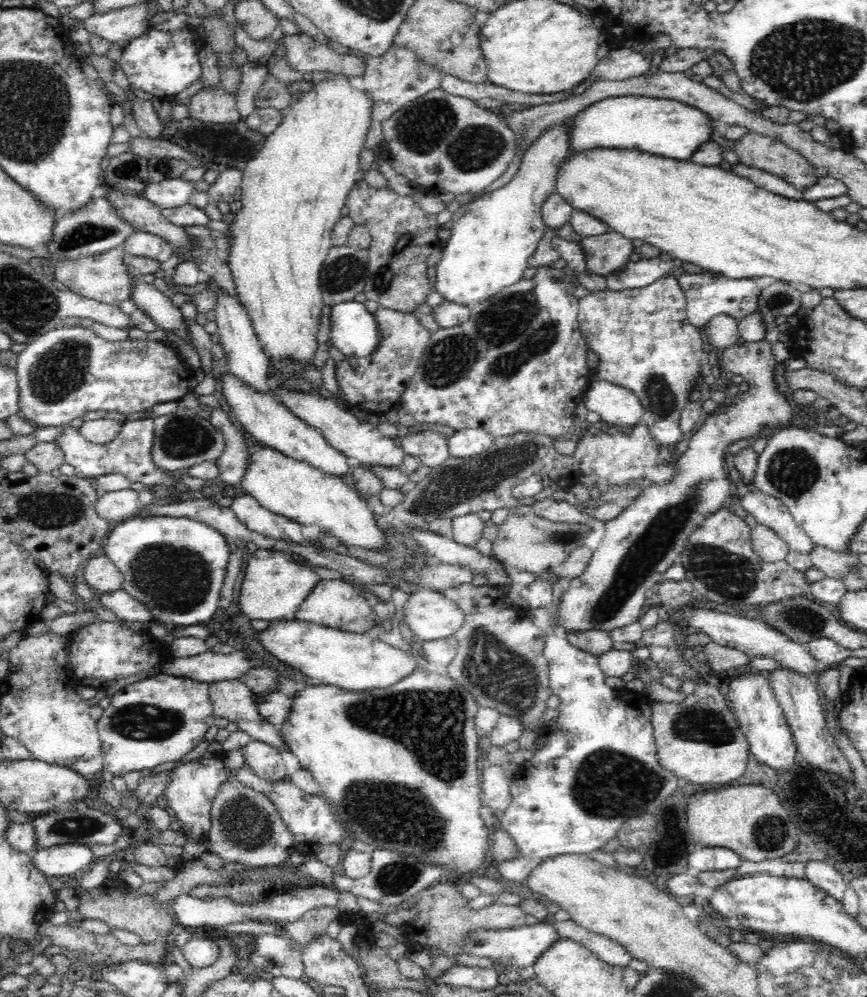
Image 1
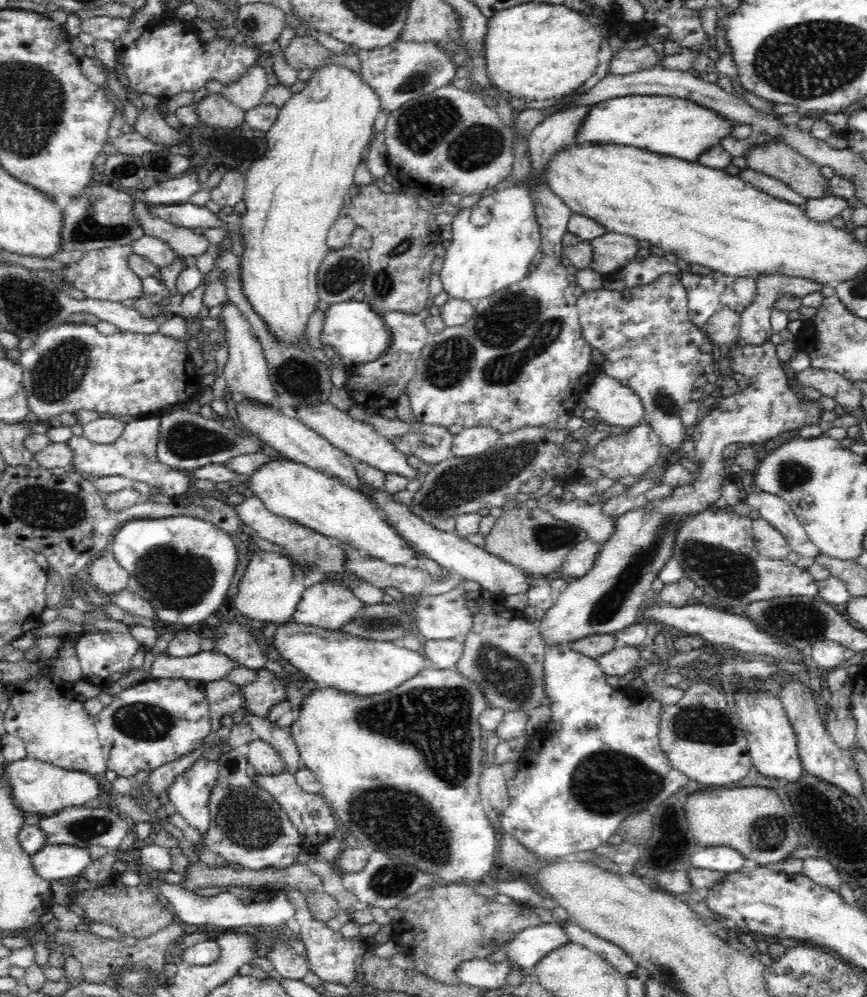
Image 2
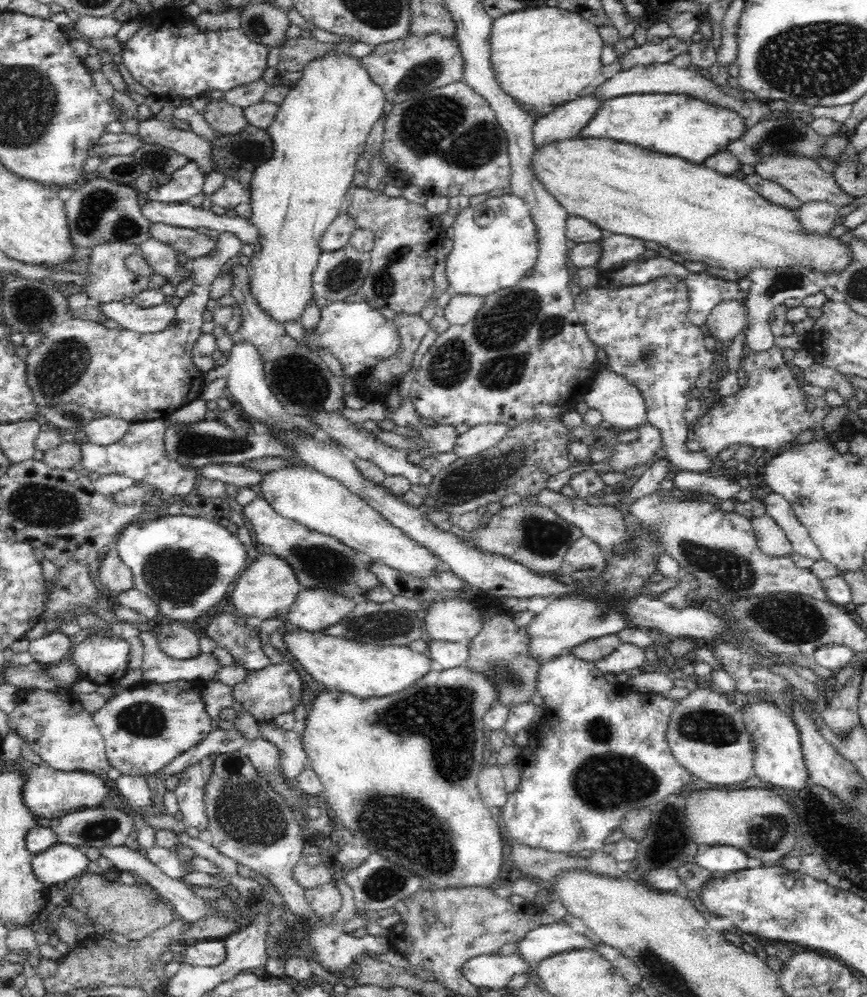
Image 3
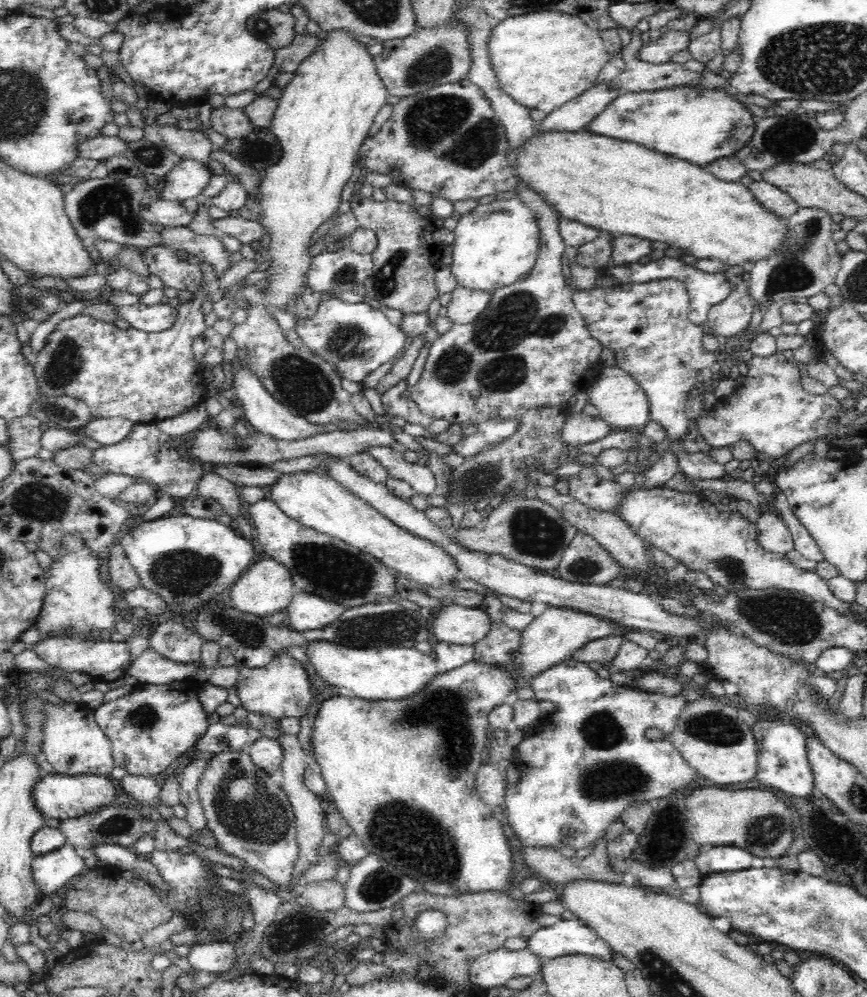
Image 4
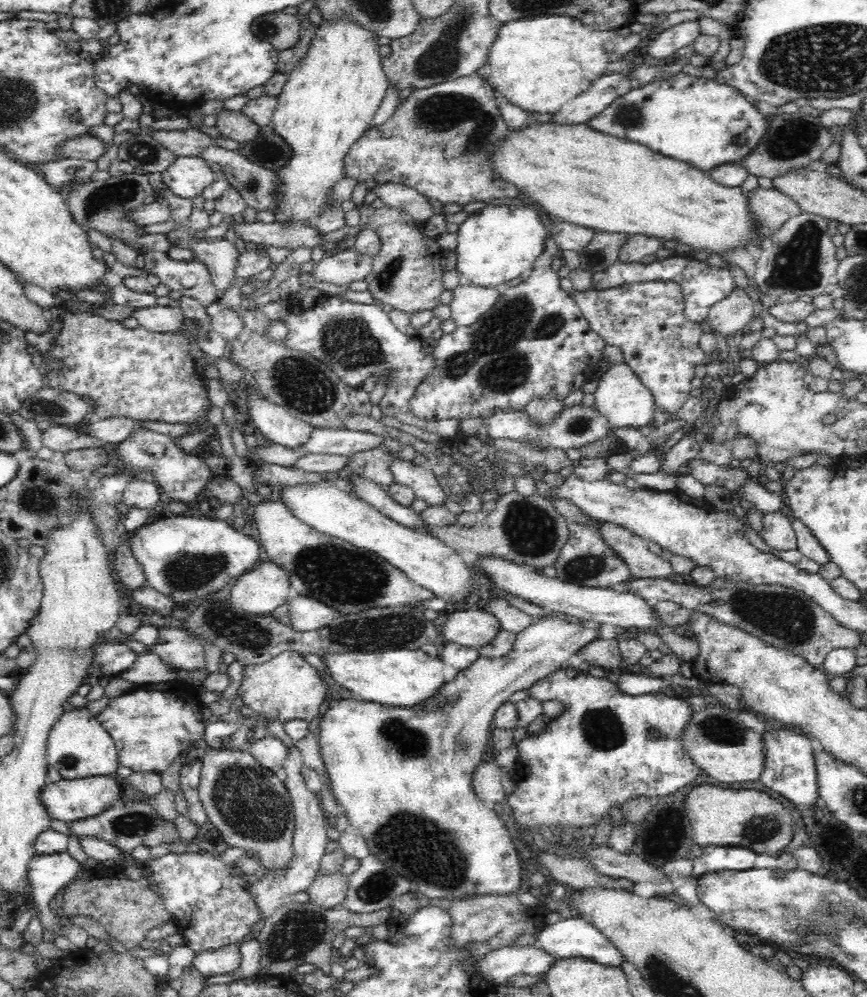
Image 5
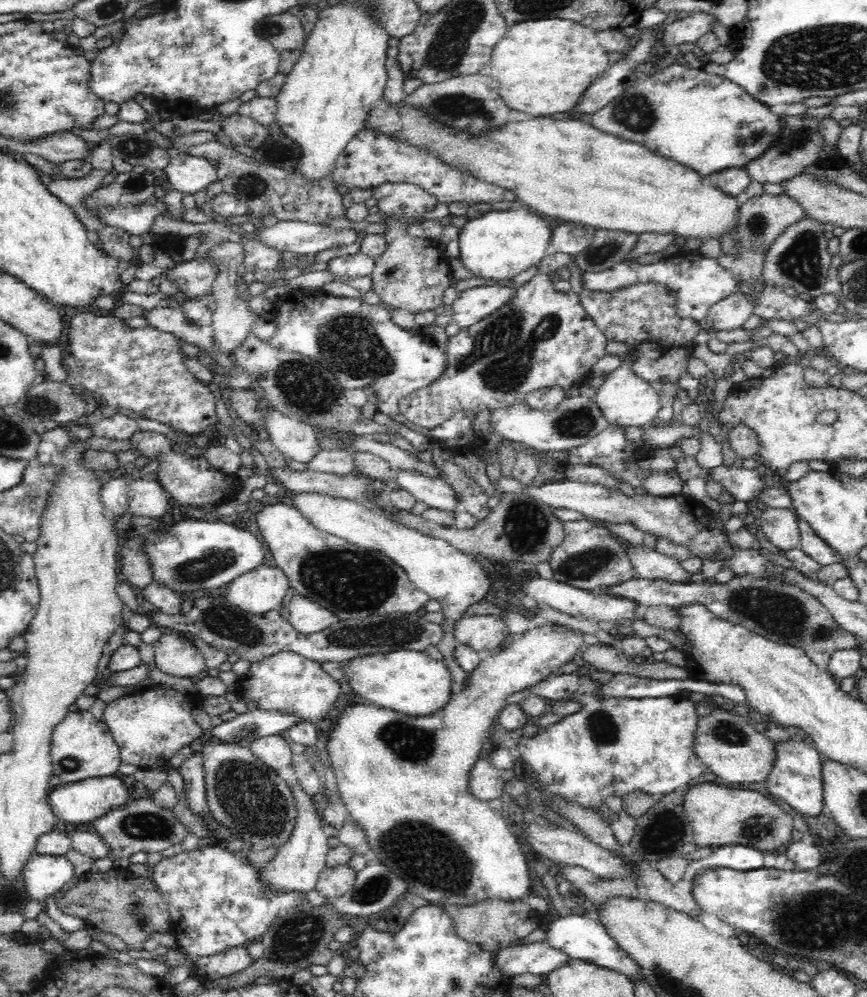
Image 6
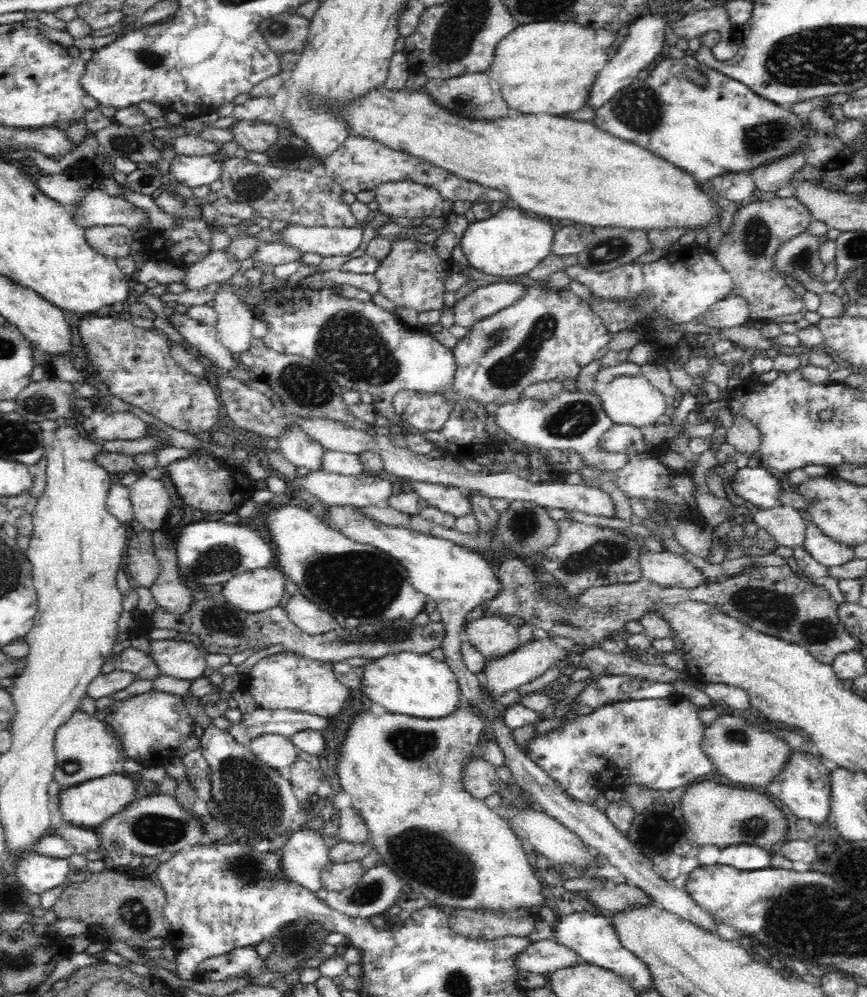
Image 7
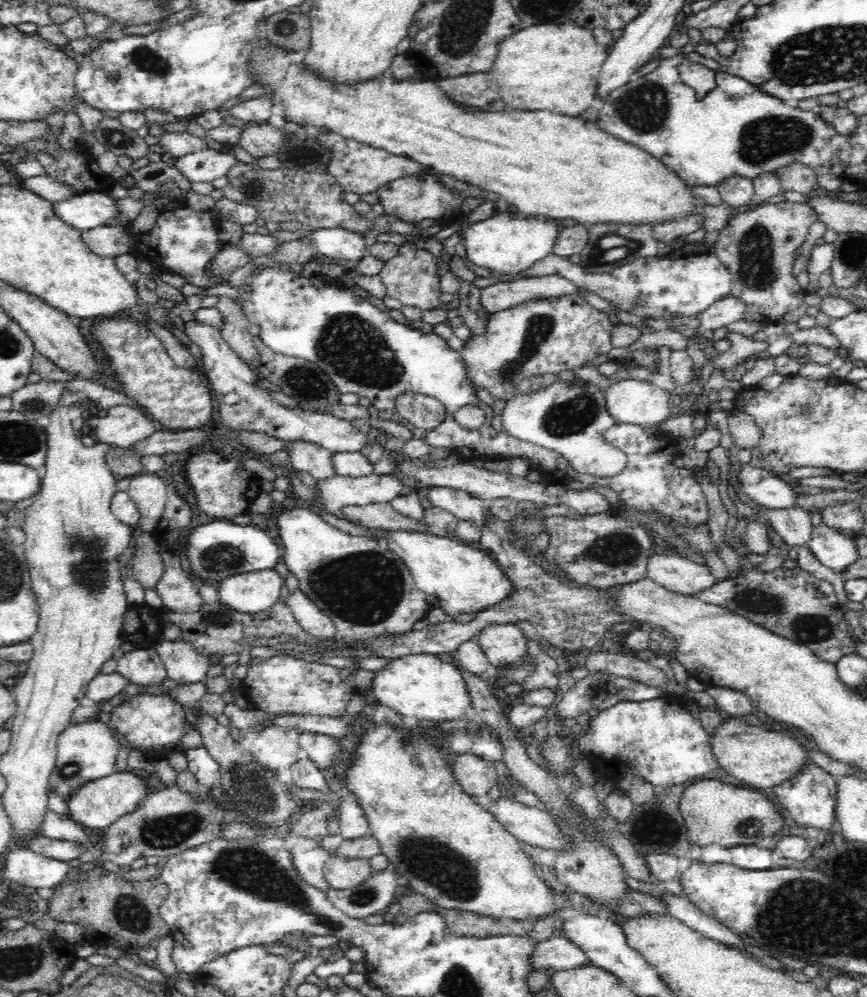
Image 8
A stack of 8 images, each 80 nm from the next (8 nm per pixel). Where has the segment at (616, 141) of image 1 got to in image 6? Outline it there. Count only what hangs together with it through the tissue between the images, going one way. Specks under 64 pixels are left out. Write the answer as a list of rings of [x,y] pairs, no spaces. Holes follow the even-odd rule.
[[[674,63],[656,72],[646,80],[638,80],[634,86],[627,88],[620,96],[608,102],[599,112],[590,116],[589,122],[602,132],[613,134],[646,146],[651,151],[687,166],[707,178],[711,174],[726,169],[738,168],[762,158],[772,146],[782,140],[785,122],[780,126],[780,116],[766,108],[766,104],[748,94],[736,82],[724,77],[706,73],[702,68],[689,67]]]

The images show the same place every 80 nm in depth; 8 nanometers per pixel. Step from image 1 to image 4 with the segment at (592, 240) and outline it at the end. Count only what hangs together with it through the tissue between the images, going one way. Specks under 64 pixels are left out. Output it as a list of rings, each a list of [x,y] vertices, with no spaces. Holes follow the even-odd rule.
[[[617,235],[611,238],[611,265],[624,266],[639,262],[642,257],[652,252],[652,243],[646,238],[632,235]]]

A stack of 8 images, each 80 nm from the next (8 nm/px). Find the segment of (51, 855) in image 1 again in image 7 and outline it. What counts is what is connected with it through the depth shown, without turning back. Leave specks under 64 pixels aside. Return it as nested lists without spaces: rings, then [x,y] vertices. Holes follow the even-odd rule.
[[[31,850],[18,854],[15,875],[30,894],[42,894],[62,884],[72,869],[68,859],[49,857]]]

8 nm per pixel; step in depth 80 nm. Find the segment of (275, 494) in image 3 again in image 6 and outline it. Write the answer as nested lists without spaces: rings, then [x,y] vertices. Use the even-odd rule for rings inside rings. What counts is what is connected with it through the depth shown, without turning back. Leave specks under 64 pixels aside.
[[[306,492],[294,493],[292,505],[298,508],[318,530],[345,539],[356,546],[384,553],[407,572],[409,579],[418,590],[430,599],[441,603],[446,622],[442,627],[442,637],[437,647],[442,652],[443,661],[454,681],[454,690],[460,690],[465,685],[469,673],[462,670],[457,663],[456,648],[460,642],[454,630],[468,607],[479,603],[484,599],[484,594],[490,590],[488,572],[478,562],[470,560],[465,551],[458,550],[444,540],[431,538],[429,535],[397,524],[387,516],[383,516],[376,510],[365,508],[358,502],[346,498],[333,498],[316,492]]]

